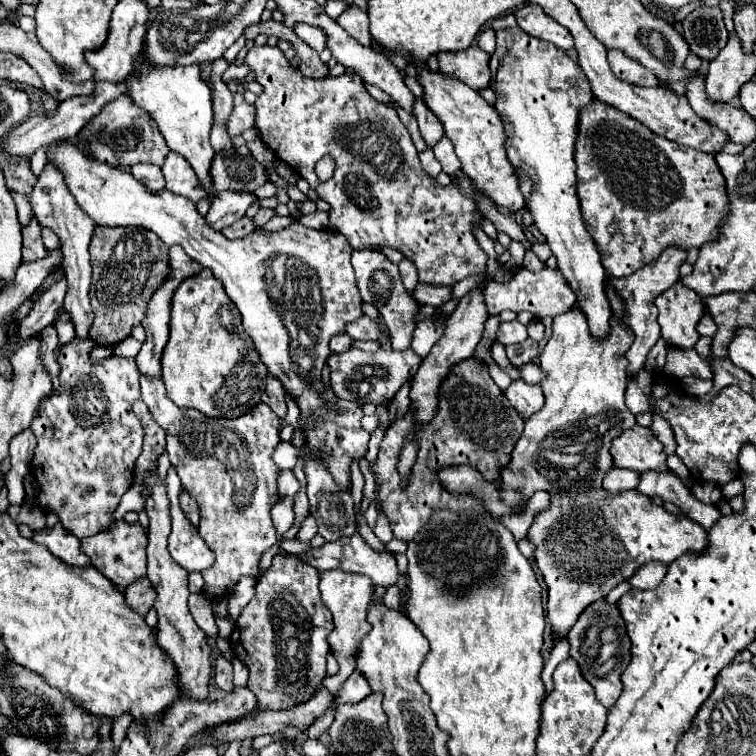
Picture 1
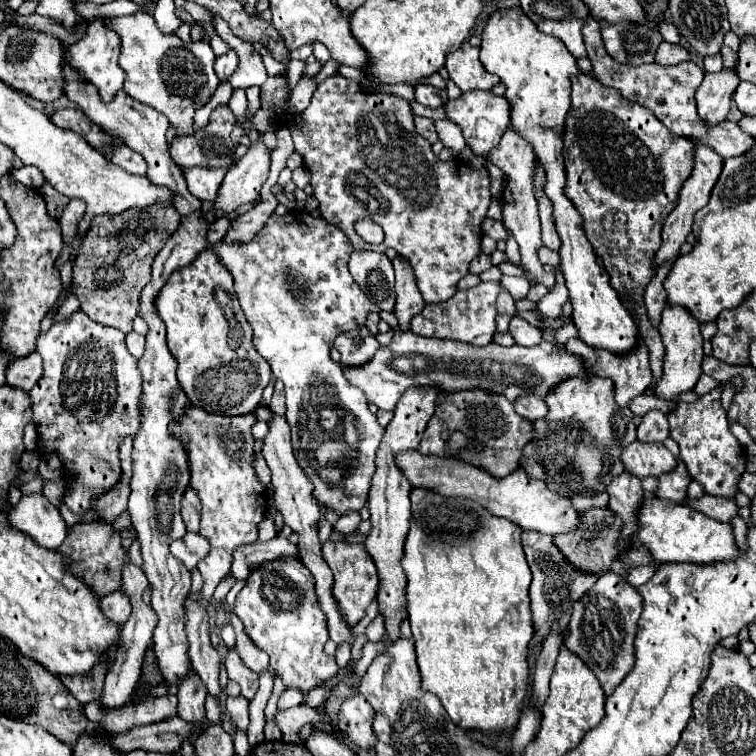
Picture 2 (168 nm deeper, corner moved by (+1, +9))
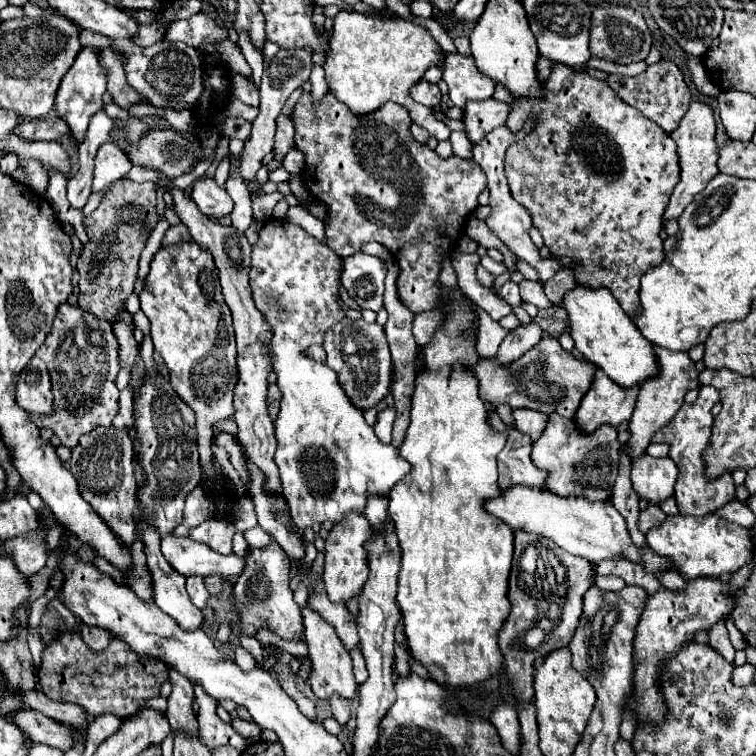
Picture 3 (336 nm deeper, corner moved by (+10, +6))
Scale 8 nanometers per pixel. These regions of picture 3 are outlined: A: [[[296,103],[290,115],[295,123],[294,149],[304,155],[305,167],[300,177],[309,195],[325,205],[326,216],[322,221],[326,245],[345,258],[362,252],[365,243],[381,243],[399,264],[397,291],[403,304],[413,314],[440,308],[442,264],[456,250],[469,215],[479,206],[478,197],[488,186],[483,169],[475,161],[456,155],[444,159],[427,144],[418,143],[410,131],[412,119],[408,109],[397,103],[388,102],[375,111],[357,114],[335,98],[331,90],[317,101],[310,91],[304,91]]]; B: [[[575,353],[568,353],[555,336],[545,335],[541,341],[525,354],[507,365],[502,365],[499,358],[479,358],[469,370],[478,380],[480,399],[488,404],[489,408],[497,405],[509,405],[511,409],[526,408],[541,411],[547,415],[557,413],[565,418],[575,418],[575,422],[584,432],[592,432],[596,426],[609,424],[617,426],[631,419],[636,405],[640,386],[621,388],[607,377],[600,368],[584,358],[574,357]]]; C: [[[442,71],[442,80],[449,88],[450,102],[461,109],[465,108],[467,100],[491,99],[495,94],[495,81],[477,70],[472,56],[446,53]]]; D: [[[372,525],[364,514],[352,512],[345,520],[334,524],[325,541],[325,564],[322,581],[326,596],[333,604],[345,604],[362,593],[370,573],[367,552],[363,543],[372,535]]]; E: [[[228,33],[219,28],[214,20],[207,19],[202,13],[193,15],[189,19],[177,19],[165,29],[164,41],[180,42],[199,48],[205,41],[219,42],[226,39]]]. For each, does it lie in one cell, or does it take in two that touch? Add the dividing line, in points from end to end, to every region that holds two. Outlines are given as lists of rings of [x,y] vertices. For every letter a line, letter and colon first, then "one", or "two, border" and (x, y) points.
A: one
B: two, border (595, 367), (592, 381), (580, 399), (574, 417)
C: one
D: one
E: one

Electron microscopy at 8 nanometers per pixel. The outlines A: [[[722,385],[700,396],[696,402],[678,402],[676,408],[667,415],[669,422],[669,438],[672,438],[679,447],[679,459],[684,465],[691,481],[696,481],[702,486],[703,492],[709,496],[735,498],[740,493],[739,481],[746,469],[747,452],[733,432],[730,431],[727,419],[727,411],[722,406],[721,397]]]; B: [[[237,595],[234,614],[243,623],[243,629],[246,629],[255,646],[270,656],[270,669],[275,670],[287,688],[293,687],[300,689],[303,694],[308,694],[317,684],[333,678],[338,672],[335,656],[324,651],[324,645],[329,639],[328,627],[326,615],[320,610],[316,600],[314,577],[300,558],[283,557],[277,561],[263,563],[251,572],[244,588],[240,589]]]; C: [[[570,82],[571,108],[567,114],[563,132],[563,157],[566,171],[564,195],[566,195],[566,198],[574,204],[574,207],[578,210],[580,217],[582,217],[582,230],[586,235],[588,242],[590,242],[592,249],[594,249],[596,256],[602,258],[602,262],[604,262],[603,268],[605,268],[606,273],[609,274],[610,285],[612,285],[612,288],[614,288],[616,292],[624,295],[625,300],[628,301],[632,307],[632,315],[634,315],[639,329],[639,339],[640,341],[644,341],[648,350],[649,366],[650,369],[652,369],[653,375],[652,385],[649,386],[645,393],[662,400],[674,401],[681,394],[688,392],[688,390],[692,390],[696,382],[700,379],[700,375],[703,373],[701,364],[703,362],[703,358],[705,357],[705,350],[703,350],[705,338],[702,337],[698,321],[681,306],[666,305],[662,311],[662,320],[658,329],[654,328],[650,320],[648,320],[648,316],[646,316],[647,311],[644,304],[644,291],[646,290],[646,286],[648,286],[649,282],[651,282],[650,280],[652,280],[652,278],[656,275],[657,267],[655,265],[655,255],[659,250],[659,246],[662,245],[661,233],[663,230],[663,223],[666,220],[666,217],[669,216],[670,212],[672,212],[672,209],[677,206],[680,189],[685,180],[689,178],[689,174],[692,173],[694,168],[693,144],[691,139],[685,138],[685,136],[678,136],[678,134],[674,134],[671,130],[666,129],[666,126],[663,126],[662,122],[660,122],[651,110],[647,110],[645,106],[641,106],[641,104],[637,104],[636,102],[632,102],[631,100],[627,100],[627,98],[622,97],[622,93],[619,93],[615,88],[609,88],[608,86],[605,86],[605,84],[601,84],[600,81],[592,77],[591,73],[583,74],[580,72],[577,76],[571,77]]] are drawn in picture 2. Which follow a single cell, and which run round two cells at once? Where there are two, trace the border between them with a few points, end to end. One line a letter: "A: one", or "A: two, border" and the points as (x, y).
A: one
B: one
C: two, border (658, 329), (664, 354), (661, 375), (655, 381), (653, 388), (655, 395)

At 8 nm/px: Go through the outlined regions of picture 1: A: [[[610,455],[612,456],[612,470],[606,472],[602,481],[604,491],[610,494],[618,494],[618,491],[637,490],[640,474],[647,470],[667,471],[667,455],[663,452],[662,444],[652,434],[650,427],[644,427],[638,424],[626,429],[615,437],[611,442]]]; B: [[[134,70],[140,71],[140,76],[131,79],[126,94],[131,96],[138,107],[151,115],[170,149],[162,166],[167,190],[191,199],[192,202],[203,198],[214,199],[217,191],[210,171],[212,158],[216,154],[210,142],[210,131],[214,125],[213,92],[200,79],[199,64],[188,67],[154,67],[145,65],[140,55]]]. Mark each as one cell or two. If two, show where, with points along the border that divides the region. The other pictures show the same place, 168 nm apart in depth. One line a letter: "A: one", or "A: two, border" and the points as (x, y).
A: two, border (614, 466), (636, 470), (640, 473)
B: two, border (170, 151), (177, 152), (184, 158), (208, 197)

